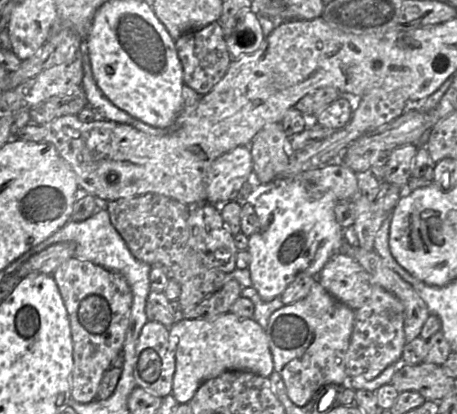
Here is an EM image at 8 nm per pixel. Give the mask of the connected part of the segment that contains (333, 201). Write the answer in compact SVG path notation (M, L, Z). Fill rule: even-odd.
M274 180L273 188L259 192L252 199L258 218L258 231L249 236L248 252L250 254L249 271L252 287L262 300L269 302L280 297L287 286L300 273L318 276L322 268L335 254L341 251L344 242L344 229L335 218L334 208L338 202L334 193L327 192L320 198L314 198L306 188L294 180Z

